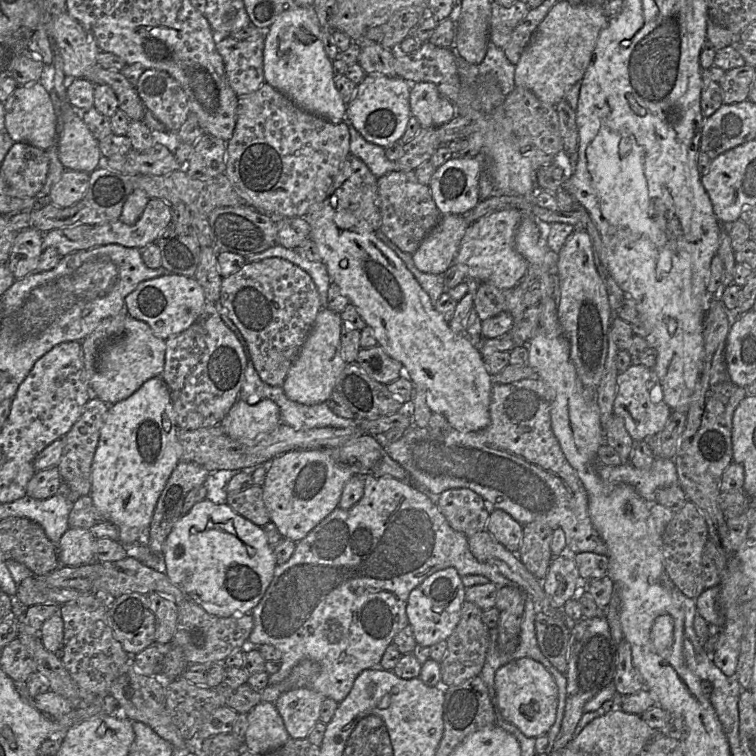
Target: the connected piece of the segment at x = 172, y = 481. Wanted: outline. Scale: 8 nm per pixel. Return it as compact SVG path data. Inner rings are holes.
M194 462L177 463L157 500L148 529L148 547L153 553L162 555L168 534L182 516L187 493L202 485L208 474L206 468Z

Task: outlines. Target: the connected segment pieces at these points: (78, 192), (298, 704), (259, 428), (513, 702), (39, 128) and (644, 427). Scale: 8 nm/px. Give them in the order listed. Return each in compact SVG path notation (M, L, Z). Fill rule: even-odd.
M65 170L52 186L48 201L57 207L69 207L79 202L89 186L89 173Z
M309 687L284 692L274 703L292 739L307 738L319 721L324 696Z
M237 399L219 425L231 438L248 441L271 432L280 424L279 407L272 400L262 399L255 405L249 405Z
M524 657L500 667L495 673L495 688L499 710L506 721L516 726L526 737L537 738L548 733L556 720L558 688L552 675L541 663Z
M43 81L18 86L4 102L5 127L14 142L23 142L47 150L56 134L56 110Z
M633 364L618 374L613 407L614 415L623 419L625 428L634 441L660 434L672 414L670 407L663 401L661 386L655 373L641 364Z

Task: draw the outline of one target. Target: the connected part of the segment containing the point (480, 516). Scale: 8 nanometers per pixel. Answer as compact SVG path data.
M467 488L444 491L437 496L436 504L449 525L469 537L486 530L490 513L485 500Z

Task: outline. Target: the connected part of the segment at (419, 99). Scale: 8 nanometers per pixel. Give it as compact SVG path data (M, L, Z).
M433 82L410 84L411 113L422 127L440 127L460 116L457 105L445 97Z

